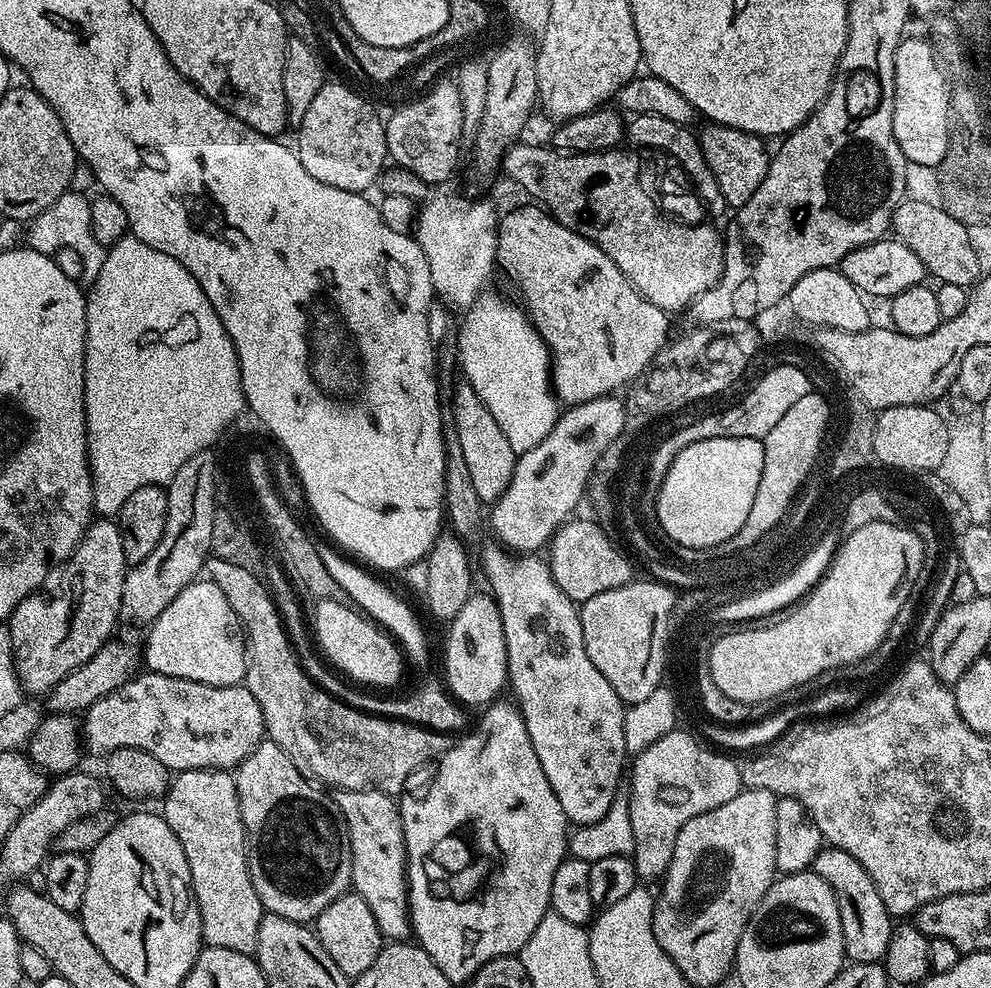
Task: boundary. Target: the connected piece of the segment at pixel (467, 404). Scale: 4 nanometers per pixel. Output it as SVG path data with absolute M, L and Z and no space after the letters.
M460 382L456 388L456 397L450 400L454 412L454 423L457 426L459 441L462 444L464 472L471 475L478 498L483 502L495 502L510 486L514 474L517 453L510 446L502 426L494 422L494 414L486 410L486 402L466 382Z

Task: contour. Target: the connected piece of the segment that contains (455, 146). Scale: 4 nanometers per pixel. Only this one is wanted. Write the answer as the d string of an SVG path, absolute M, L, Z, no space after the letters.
M441 79L417 100L404 104L392 117L387 117L384 133L388 155L399 167L418 174L430 186L440 186L452 176L460 160L462 145L462 98L451 79Z

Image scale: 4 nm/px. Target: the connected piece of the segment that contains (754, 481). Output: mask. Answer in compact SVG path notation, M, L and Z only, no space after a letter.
M723 436L722 438L710 438L702 442L694 442L682 450L680 454L674 458L673 464L669 468L669 472L664 476L664 481L660 486L659 492L655 498L655 515L654 520L660 523L659 531L665 536L674 538L674 542L680 542L682 546L713 548L718 543L726 542L732 535L738 534L738 530L742 530L742 526L746 522L746 514L750 514L750 506L754 506L754 494L758 494L758 482L762 478L762 470L764 469L764 442L763 439L754 436Z

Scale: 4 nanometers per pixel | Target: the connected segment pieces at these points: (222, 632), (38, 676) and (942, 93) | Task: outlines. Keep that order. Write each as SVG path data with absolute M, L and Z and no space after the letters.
M200 578L186 585L178 598L174 598L158 619L152 621L147 632L144 652L142 648L143 663L144 660L148 663L147 671L210 686L244 684L248 672L246 637L240 619L234 614L230 602L226 602L226 594L218 590L213 580Z
M100 518L88 525L79 546L72 552L71 558L64 561L59 568L48 573L43 588L30 593L12 612L6 627L12 639L12 656L16 659L16 676L20 679L21 689L25 693L43 697L66 674L82 666L104 644L107 644L112 632L120 620L122 606L122 586L124 573L130 565L122 550L120 525L115 519Z
M901 39L894 54L894 138L902 146L909 165L935 170L946 155L950 133L950 89L945 73L937 63L937 50L924 40Z

